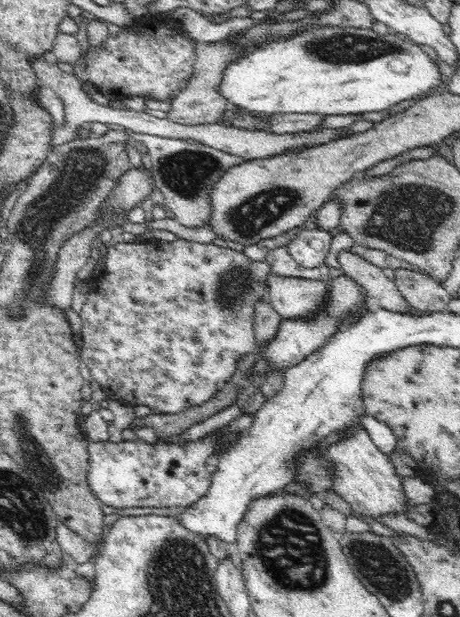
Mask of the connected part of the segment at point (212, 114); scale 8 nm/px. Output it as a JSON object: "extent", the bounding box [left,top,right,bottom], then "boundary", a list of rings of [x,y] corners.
{"extent":[167,39,238,127],"boundary":[[[226,39],[217,42],[196,42],[195,45],[197,45],[195,47],[197,58],[193,65],[193,74],[190,81],[186,81],[186,87],[169,101],[171,108],[170,113],[167,114],[168,119],[185,127],[220,125],[230,104],[218,94],[220,88],[218,85],[222,81],[225,67],[238,55],[238,50],[230,46]]]}

